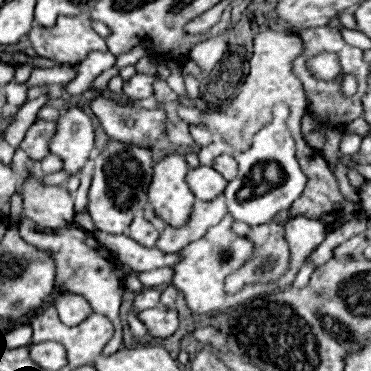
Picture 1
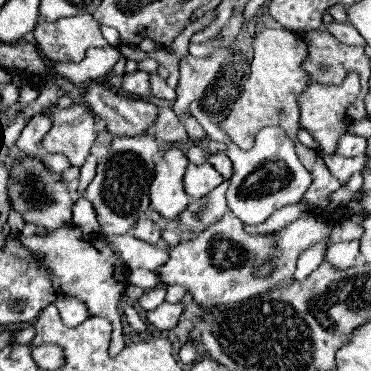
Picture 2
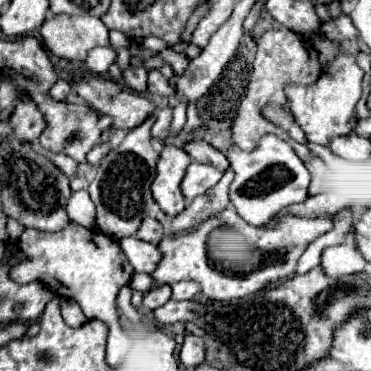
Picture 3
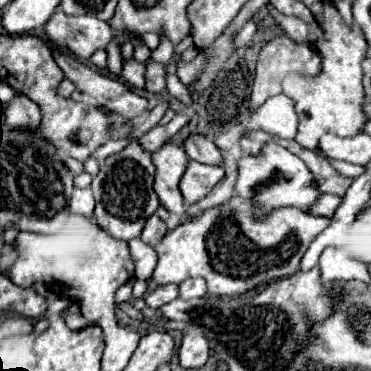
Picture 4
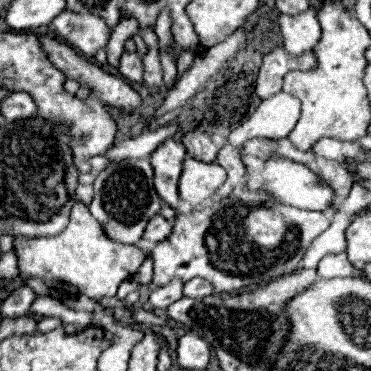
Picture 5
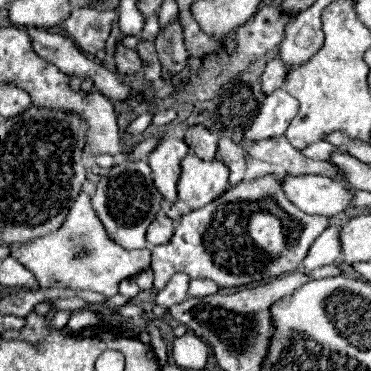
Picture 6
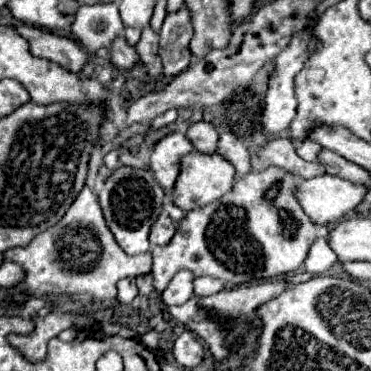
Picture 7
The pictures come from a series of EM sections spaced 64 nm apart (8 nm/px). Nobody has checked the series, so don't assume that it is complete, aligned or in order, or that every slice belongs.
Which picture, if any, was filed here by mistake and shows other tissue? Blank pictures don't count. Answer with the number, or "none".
none

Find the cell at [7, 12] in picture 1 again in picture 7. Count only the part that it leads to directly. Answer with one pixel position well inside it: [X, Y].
[47, 4]

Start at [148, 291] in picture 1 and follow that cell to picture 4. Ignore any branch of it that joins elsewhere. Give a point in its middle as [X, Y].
[164, 295]

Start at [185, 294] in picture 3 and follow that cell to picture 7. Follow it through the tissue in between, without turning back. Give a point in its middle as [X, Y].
[204, 286]

